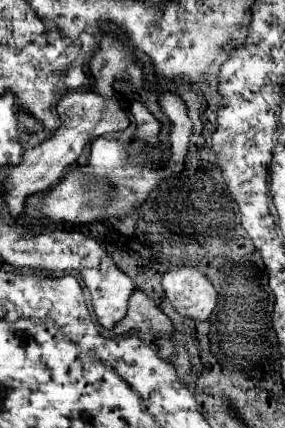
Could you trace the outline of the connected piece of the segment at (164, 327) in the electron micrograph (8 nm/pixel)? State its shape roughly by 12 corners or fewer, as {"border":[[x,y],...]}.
{"border":[[143,293],[129,297],[127,317],[113,331],[171,333],[169,317]]}

